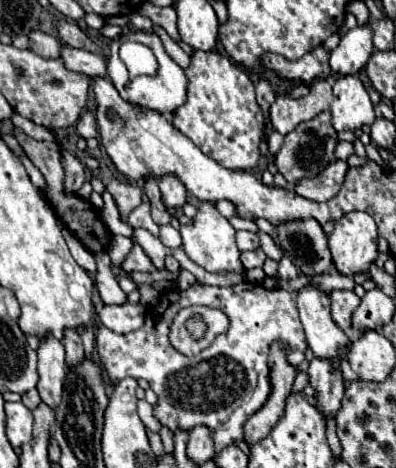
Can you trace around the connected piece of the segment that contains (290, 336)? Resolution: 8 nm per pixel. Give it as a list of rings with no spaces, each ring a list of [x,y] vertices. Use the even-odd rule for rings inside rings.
[[[196,282],[188,290],[172,290],[174,292],[160,294],[158,304],[148,308],[146,322],[140,330],[116,334],[100,326],[96,334],[98,358],[112,384],[126,376],[148,380],[150,388],[158,394],[154,416],[160,424],[168,426],[172,432],[178,428],[192,430],[198,424],[206,424],[212,430],[214,444],[218,446],[216,452],[220,452],[224,448],[222,444],[228,446],[232,442],[242,442],[244,422],[266,404],[268,394],[272,392],[268,366],[270,346],[280,340],[286,350],[306,352],[306,340],[296,308],[298,292],[282,288],[270,290],[252,282],[242,282],[230,288]],[[186,306],[216,308],[224,312],[230,322],[228,330],[218,334],[216,340],[196,356],[180,354],[168,338],[172,318],[176,318],[176,314]]]

